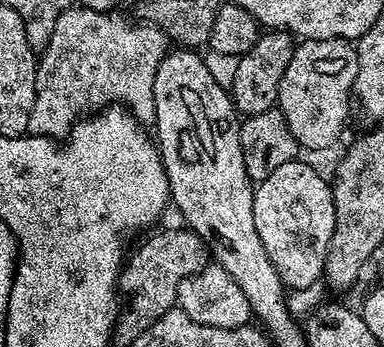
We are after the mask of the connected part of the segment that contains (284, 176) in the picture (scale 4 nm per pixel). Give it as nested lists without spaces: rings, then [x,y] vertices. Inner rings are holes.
[[[303,158],[277,166],[269,178],[254,185],[253,222],[261,234],[261,246],[269,254],[269,262],[277,266],[277,274],[288,289],[311,288],[323,280],[329,240],[333,238],[335,207],[328,177],[323,177]]]

